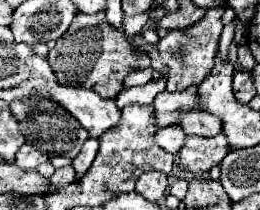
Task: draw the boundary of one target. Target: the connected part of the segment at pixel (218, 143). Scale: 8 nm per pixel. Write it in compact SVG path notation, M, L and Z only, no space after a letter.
M219 134L215 138L195 138L187 136L185 148L179 152L179 168L191 174L209 172L213 166L219 166L223 158L231 152L227 136Z

